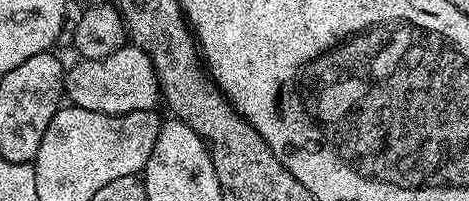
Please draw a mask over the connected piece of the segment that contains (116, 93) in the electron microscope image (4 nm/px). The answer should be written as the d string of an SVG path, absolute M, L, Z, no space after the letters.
M126 46L107 54L102 60L78 59L73 69L63 76L63 92L70 105L83 112L102 112L108 116L122 116L128 112L148 112L159 104L157 70L143 50Z

